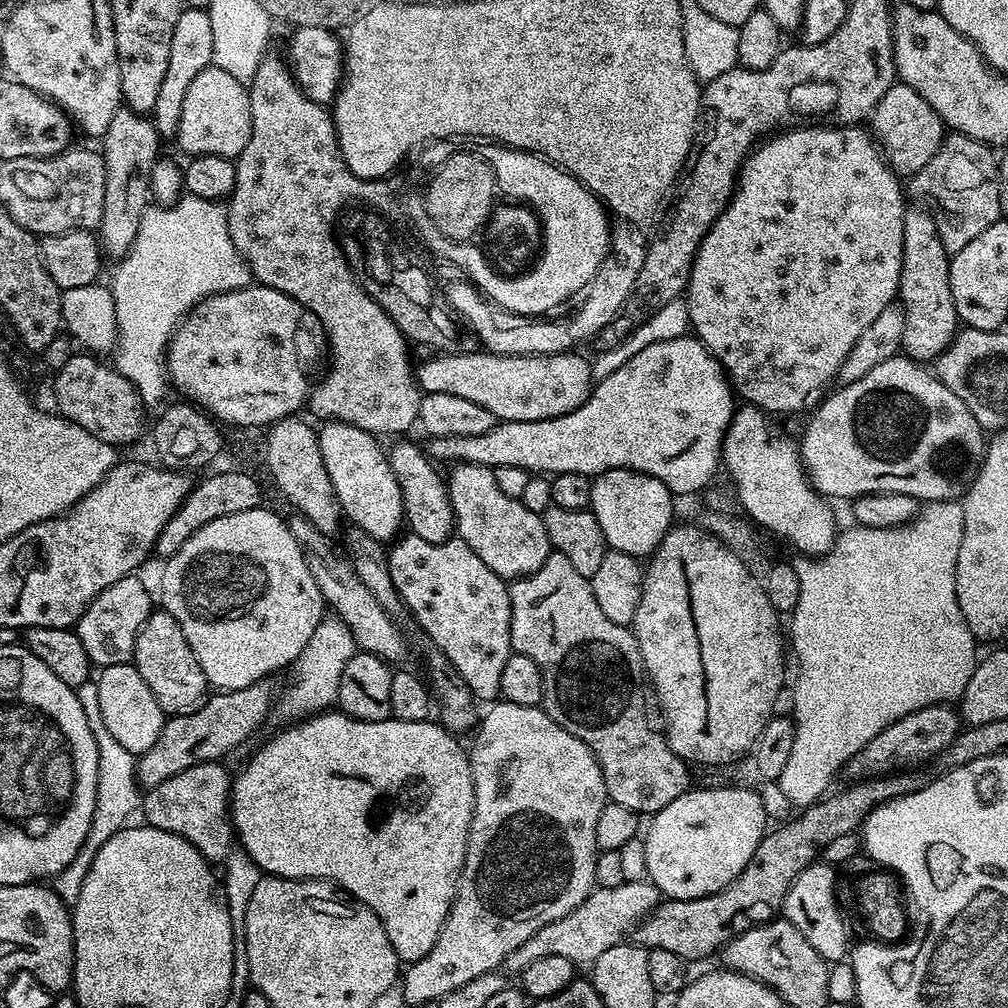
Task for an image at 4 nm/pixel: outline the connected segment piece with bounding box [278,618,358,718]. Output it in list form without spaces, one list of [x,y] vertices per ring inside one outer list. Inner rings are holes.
[[[325,618],[321,620],[318,630],[314,630],[314,635],[310,637],[310,642],[306,642],[306,650],[298,654],[296,663],[291,665],[292,685],[284,692],[284,697],[279,697],[278,704],[285,708],[292,716],[297,718],[309,718],[319,712],[331,709],[336,704],[338,698],[338,682],[342,682],[342,670],[346,670],[346,662],[357,652],[356,639],[352,636],[352,631],[338,618]]]

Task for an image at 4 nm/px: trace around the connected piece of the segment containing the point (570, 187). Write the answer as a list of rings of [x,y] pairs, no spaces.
[[[484,142],[478,148],[481,156],[493,168],[496,176],[496,187],[501,193],[505,192],[505,197],[516,202],[523,202],[539,217],[542,225],[542,251],[539,253],[536,268],[529,272],[524,272],[521,276],[503,276],[497,270],[491,259],[486,255],[485,249],[476,245],[476,242],[453,243],[448,239],[436,238],[432,244],[432,252],[436,256],[441,256],[444,260],[449,260],[463,279],[472,284],[481,292],[486,300],[491,300],[498,308],[503,308],[505,312],[512,313],[513,316],[523,316],[525,318],[540,318],[545,314],[552,314],[559,304],[564,304],[580,287],[591,285],[593,276],[600,271],[605,256],[610,252],[610,213],[595,192],[580,181],[576,176],[559,168],[552,161],[544,159],[543,156],[536,155],[535,152],[525,152],[523,148],[509,148],[507,144],[497,144],[495,142]]]

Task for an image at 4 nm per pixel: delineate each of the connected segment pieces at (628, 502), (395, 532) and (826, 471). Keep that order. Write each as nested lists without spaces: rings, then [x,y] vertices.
[[[608,468],[592,480],[590,511],[598,518],[598,526],[602,526],[611,551],[648,558],[673,527],[672,500],[674,493],[658,477],[633,472],[630,468]]]
[[[340,420],[321,423],[318,435],[322,462],[326,462],[330,482],[334,482],[334,494],[338,494],[340,510],[347,523],[366,530],[373,538],[395,541],[405,527],[404,503],[402,490],[398,490],[398,478],[394,478],[394,470],[390,470],[385,445],[380,445],[383,443],[372,433]]]
[[[897,354],[886,362],[878,362],[878,366],[874,366],[874,370],[870,370],[870,374],[858,378],[858,382],[844,384],[840,386],[840,389],[833,396],[825,395],[819,401],[821,404],[817,406],[816,413],[809,418],[808,425],[804,428],[804,437],[799,437],[798,447],[800,460],[804,464],[805,472],[808,473],[808,479],[812,481],[813,488],[821,496],[831,498],[833,501],[845,500],[845,502],[851,502],[857,496],[878,494],[879,492],[910,494],[918,502],[931,502],[934,500],[959,501],[963,497],[968,487],[974,482],[974,478],[979,474],[980,464],[984,461],[986,432],[985,429],[980,427],[980,423],[976,421],[974,414],[970,414],[966,402],[962,402],[962,398],[958,398],[958,394],[954,394],[954,390],[947,388],[929,369],[927,372],[924,368],[927,367],[923,363],[917,362],[903,354]]]

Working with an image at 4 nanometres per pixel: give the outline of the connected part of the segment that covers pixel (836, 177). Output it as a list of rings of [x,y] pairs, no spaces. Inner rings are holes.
[[[792,126],[787,130],[777,131],[769,135],[759,146],[753,147],[740,168],[732,201],[725,206],[714,226],[706,234],[706,238],[698,246],[688,275],[686,301],[691,331],[696,339],[703,342],[706,350],[710,350],[712,357],[724,367],[724,374],[728,377],[735,395],[739,399],[740,396],[744,399],[741,401],[762,408],[769,414],[800,412],[807,406],[811,396],[819,397],[825,391],[823,388],[832,379],[835,381],[839,377],[854,342],[862,338],[866,326],[873,324],[878,314],[882,314],[882,310],[893,307],[900,291],[906,207],[906,192],[905,189],[904,192],[900,189],[901,177],[892,171],[879,143],[873,139],[867,127],[812,127],[816,126]]]

